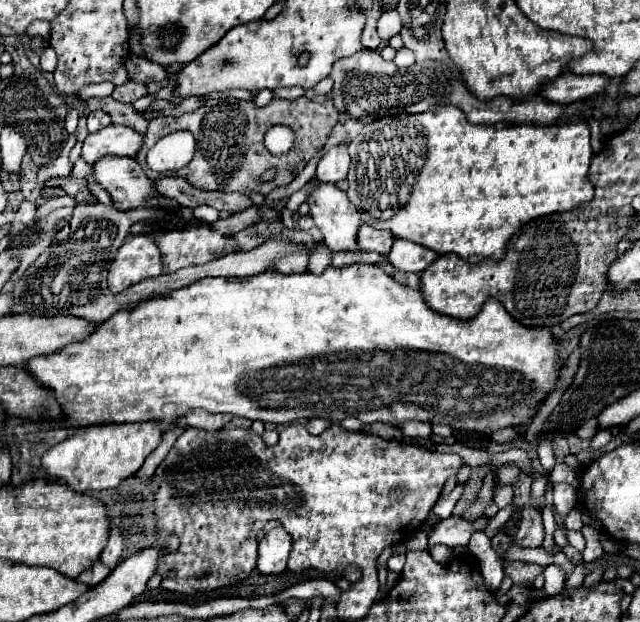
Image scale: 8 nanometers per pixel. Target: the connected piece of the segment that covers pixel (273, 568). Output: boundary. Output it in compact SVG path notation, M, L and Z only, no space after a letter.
M284 527L268 531L258 541L258 563L256 563L258 573L262 575L282 573L286 569L290 549L292 549L292 539L288 537Z

